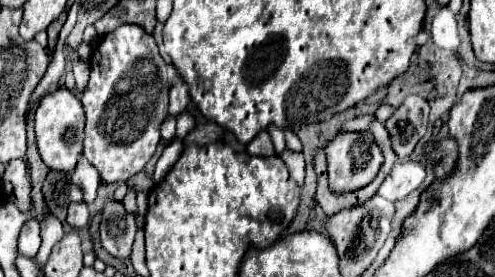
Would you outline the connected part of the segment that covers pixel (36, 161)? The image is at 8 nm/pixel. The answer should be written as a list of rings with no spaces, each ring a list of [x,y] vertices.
[[[33,112],[29,114],[29,124],[27,124],[27,138],[29,138],[29,150],[27,150],[27,158],[31,162],[31,184],[33,184],[33,192],[31,192],[31,198],[35,200],[35,218],[41,216],[41,212],[45,210],[45,200],[43,200],[43,194],[41,194],[41,182],[45,178],[45,172],[49,170],[39,152],[37,152],[37,144],[35,144],[35,132],[33,132]]]

